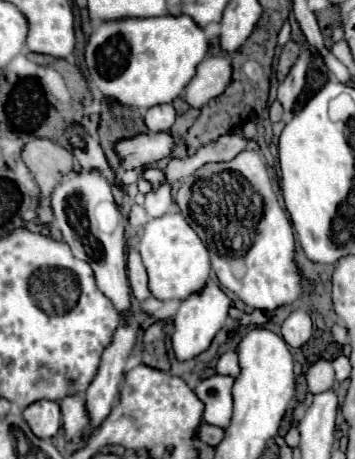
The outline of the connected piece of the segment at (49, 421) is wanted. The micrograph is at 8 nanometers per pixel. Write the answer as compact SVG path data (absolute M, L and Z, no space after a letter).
M39 400L23 410L23 420L37 438L53 438L61 426L61 410L57 402Z

